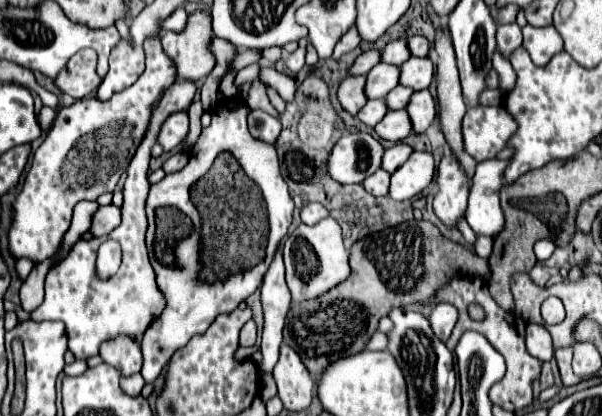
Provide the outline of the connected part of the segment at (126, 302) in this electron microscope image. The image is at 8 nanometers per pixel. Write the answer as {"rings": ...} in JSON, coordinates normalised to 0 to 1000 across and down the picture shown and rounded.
{"rings":[[[294,188],[284,212],[274,216],[264,255],[257,260],[251,279],[251,303],[244,313],[244,327],[238,332],[234,351],[228,356],[214,404],[211,404],[211,433],[204,457],[204,495],[201,495],[201,538],[178,563],[178,572],[188,572],[201,587],[204,601],[204,630],[191,663],[168,673],[161,663],[158,625],[161,625],[161,596],[174,582],[171,572],[151,572],[151,577],[131,577],[111,620],[95,630],[78,668],[75,668],[75,721],[68,736],[61,736],[51,750],[51,769],[71,774],[71,769],[101,769],[108,779],[108,798],[115,813],[115,841],[131,865],[145,865],[148,856],[164,851],[168,822],[191,813],[194,803],[214,803],[228,817],[238,813],[238,798],[248,788],[251,769],[267,755],[274,740],[271,707],[264,702],[257,683],[257,654],[248,635],[248,606],[241,587],[241,553],[244,553],[244,524],[241,524],[241,486],[248,466],[248,433],[244,433],[244,404],[248,404],[248,361],[261,341],[264,308],[271,288],[294,269],[311,264],[321,245],[321,231],[327,221],[327,197]]]}

